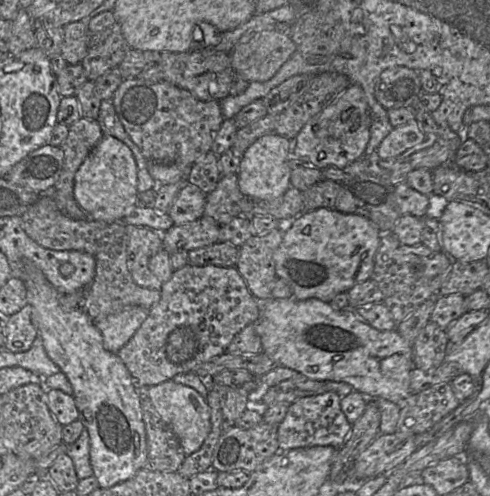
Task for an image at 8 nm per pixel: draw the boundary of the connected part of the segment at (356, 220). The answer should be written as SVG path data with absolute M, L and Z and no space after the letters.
M318 208L301 213L292 222L280 222L280 229L283 231L283 239L274 253L275 272L277 278L290 286L292 296L296 299L316 298L329 303L336 294L347 292L356 284L371 278L374 256L382 233L367 218L336 209Z

